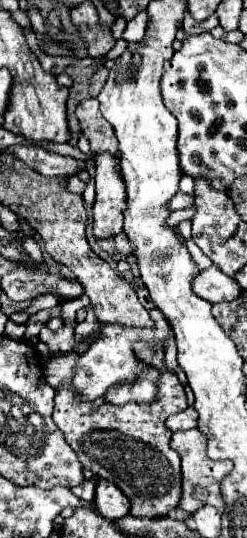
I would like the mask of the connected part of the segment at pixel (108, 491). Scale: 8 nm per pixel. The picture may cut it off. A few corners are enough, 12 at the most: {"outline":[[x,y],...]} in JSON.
{"outline":[[99,479],[95,509],[111,521],[129,515],[127,497]]}

